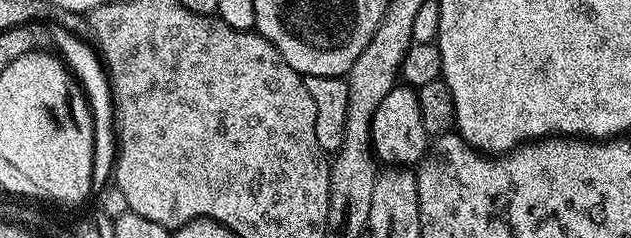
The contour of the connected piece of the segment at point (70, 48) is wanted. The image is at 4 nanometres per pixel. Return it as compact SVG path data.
M46 24L44 38L36 38L36 52L49 52L59 58L78 82L86 103L90 106L94 121L94 163L92 164L91 191L97 192L111 185L116 161L116 127L114 124L114 97L110 91L110 78L106 75L104 63L89 41L77 38L66 30L57 30L54 24Z

